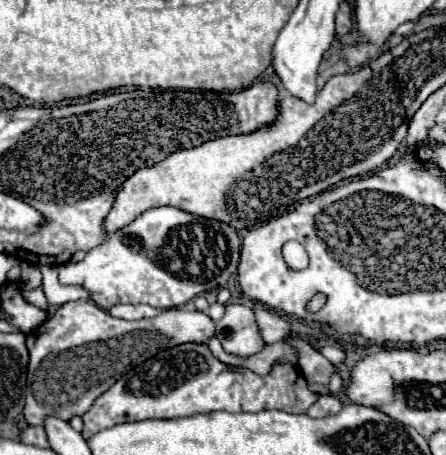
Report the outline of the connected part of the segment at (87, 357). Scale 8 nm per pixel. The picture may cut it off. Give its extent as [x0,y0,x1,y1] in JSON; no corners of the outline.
[25,300,215,426]

